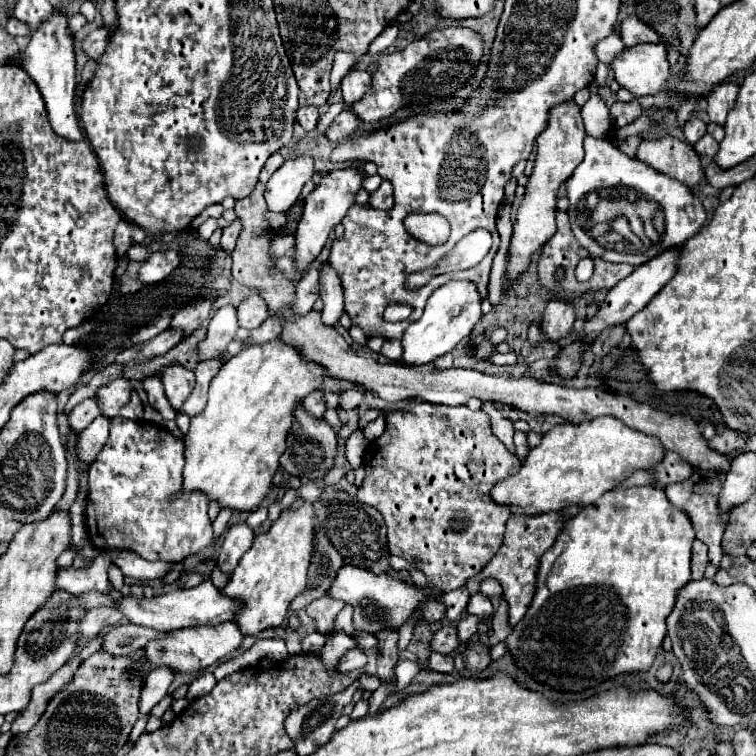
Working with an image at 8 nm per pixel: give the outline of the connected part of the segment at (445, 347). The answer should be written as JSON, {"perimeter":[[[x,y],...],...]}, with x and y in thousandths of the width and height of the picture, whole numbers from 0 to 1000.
{"perimeter":[[[591,372],[570,388],[560,419],[554,425],[546,425],[541,430],[541,438],[536,438],[530,448],[530,478],[541,483],[560,483],[594,467],[607,451],[612,451],[623,440],[636,417],[636,388],[631,385],[631,377],[626,372]]]}

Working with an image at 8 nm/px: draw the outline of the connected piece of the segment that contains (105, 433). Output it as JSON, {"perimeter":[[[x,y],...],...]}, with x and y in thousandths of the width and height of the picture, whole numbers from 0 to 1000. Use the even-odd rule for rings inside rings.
{"perimeter":[[[134,549],[104,575],[102,591],[104,591],[104,610],[107,612],[123,610],[123,604],[134,597],[134,591],[139,589],[139,583],[144,578],[144,567],[147,567],[147,552]]]}

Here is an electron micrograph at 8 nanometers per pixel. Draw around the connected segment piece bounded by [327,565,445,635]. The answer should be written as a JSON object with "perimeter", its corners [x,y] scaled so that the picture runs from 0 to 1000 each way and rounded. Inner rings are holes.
{"perimeter":[[[451,747],[451,753],[446,755],[446,761],[433,782],[433,790],[467,800],[470,803],[470,811],[467,811],[470,829],[475,835],[493,837],[493,840],[501,832],[512,832],[512,829],[528,832],[557,798],[562,800],[562,811],[557,813],[557,819],[562,819],[562,821],[581,821],[581,819],[586,819],[586,811],[589,811],[589,803],[583,798],[578,798],[560,779],[552,779],[546,771],[536,771],[517,761],[493,761],[485,753],[472,753],[470,747]]]}

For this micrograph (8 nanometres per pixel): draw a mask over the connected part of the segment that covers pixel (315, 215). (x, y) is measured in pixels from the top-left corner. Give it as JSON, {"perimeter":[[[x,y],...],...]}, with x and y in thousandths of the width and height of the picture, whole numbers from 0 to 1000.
{"perimeter":[[[480,221],[435,226],[425,237],[425,242],[417,247],[417,253],[406,258],[403,271],[401,271],[401,284],[398,284],[398,292],[396,292],[396,300],[393,300],[393,311],[390,311],[390,343],[393,343],[393,356],[396,358],[406,356],[406,351],[414,343],[419,343],[419,337],[425,335],[425,329],[433,321],[433,313],[435,313],[438,303],[443,298],[448,298],[451,290],[456,287],[456,282],[470,271],[470,258],[480,247],[480,237],[483,237]]]}

